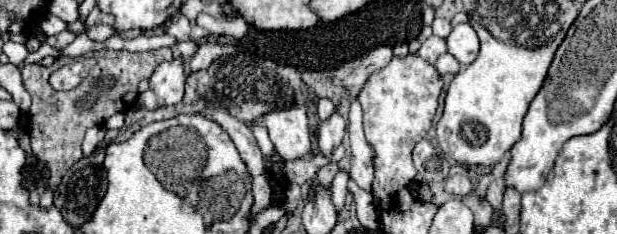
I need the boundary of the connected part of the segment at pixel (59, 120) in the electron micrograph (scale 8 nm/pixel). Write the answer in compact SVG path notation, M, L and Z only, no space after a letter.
M163 47L157 51L143 51L143 53L129 53L129 51L95 51L93 57L97 57L97 65L89 71L85 81L81 81L75 89L71 91L55 91L47 83L49 75L63 67L65 63L71 63L73 57L59 57L53 65L25 65L21 69L23 73L23 83L27 91L33 97L33 103L29 107L29 135L31 135L31 149L33 155L43 161L49 171L51 179L47 183L47 189L55 191L61 177L65 171L77 163L83 153L81 153L81 143L85 137L85 131L95 125L103 125L111 115L125 111L125 95L127 95L127 109L133 107L139 91L139 81L149 79L155 67L163 61L173 61L173 51Z

